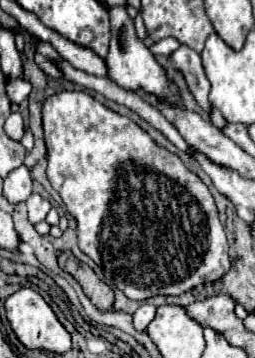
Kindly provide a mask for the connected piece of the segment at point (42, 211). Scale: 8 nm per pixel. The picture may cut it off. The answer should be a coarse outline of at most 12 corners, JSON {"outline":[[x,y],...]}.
{"outline":[[29,195],[31,223],[39,223],[51,209],[49,201],[37,195]]}

